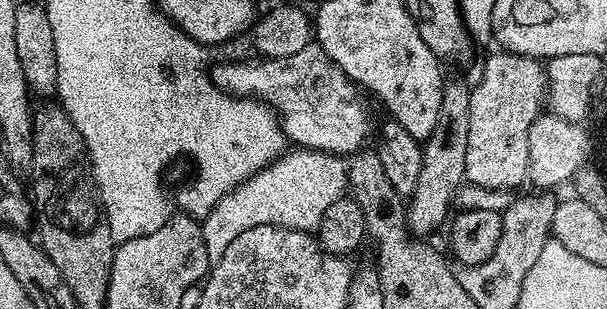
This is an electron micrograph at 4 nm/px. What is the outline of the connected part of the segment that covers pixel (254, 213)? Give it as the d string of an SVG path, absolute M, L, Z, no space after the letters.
M305 147L285 151L271 165L258 170L235 189L226 191L223 194L224 197L208 212L206 218L202 219L201 231L204 244L207 246L209 262L212 264L219 261L235 237L242 232L247 232L250 228L277 226L305 233L316 231L328 208L346 195L348 185L348 163L340 155L334 155L328 151L309 150Z

